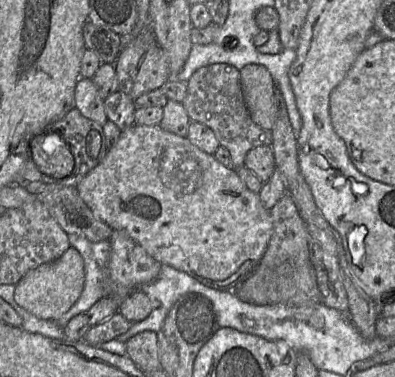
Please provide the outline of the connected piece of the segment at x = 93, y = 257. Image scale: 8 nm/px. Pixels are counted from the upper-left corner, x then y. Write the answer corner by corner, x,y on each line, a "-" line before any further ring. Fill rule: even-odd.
68,234
68,238
70,245
83,257
85,285
75,304
56,321
64,328
72,318
87,313
95,303
108,296
107,270
111,260
109,240
91,242
77,234

